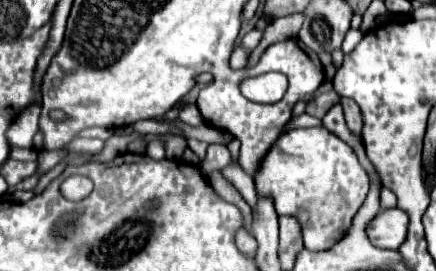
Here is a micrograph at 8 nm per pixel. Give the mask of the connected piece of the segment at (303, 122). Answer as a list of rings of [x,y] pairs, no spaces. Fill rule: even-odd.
[[[303,113],[300,116],[293,117],[286,124],[284,131],[288,131],[288,129],[315,127],[320,125],[322,126],[322,121],[318,118],[308,115],[307,113]]]

